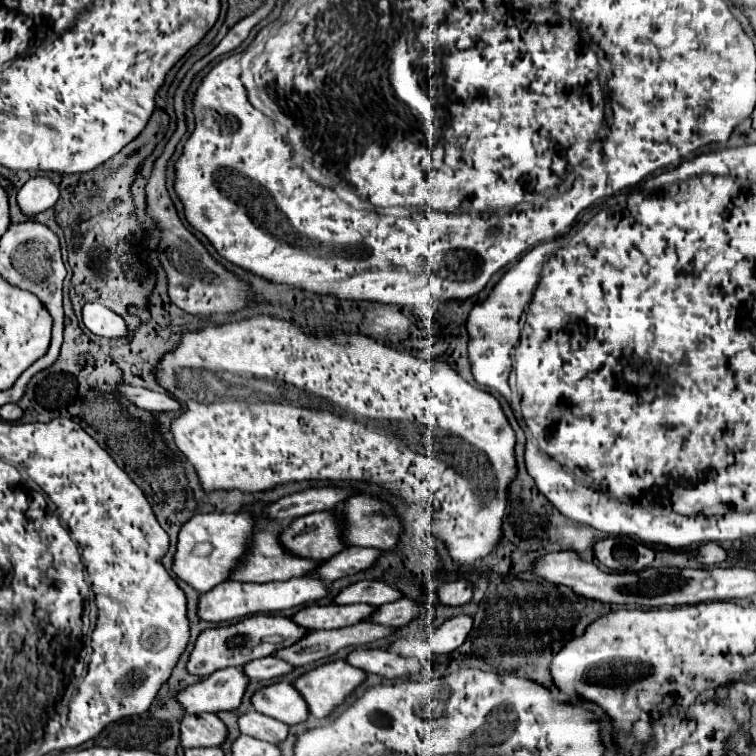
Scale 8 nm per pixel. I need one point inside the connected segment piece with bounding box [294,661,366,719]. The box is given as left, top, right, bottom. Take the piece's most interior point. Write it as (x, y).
(324, 688)

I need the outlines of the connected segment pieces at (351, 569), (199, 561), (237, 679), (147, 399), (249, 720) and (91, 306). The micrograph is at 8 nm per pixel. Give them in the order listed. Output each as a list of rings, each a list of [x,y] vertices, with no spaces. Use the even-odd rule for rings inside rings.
[[[348,547],[342,553],[328,559],[326,563],[322,563],[320,569],[316,569],[314,573],[318,577],[326,579],[328,583],[332,583],[340,577],[354,575],[358,571],[364,571],[364,569],[372,567],[378,561],[380,555],[382,555],[382,551],[374,549],[374,547]]]
[[[214,511],[214,513],[194,515],[182,527],[182,531],[178,535],[174,573],[200,593],[206,593],[206,591],[214,589],[216,585],[228,581],[230,573],[236,571],[238,565],[242,565],[242,557],[248,553],[246,549],[250,549],[254,525],[256,525],[256,519],[252,517],[252,513],[216,513]],[[202,541],[210,541],[214,545],[214,551],[208,557],[194,557],[192,549],[196,543],[202,543]]]
[[[242,667],[220,669],[198,685],[192,685],[190,689],[178,693],[178,701],[182,701],[186,713],[232,711],[240,707],[248,683],[250,677]]]
[[[120,385],[118,389],[128,401],[132,401],[134,405],[148,409],[148,411],[168,413],[168,411],[180,411],[182,409],[182,405],[166,393],[156,393],[156,391],[148,391],[144,387],[132,387],[132,385]]]
[[[248,711],[246,715],[242,715],[238,719],[238,725],[240,725],[240,731],[244,735],[250,735],[250,737],[256,737],[256,739],[262,739],[262,741],[268,741],[268,743],[282,743],[288,735],[288,725],[276,721],[276,719],[270,719],[268,715],[262,715],[258,711]]]
[[[88,303],[82,309],[84,315],[84,325],[100,337],[108,337],[108,339],[126,339],[128,337],[128,327],[126,321],[114,313],[112,309],[98,305],[98,303]]]

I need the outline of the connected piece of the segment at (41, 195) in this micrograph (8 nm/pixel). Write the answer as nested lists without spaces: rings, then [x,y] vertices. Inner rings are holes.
[[[32,177],[18,191],[18,203],[26,217],[34,217],[36,213],[54,207],[60,191],[48,177]]]

